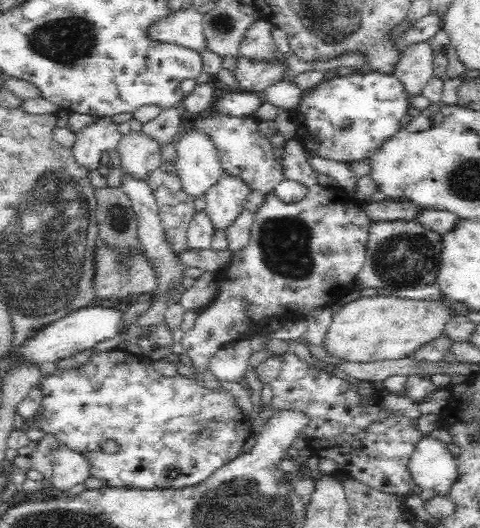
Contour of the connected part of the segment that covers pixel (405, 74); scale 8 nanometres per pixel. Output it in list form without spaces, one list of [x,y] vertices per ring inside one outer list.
[[[426,42],[412,44],[401,54],[393,76],[398,78],[410,97],[421,95],[434,77],[433,48]]]

